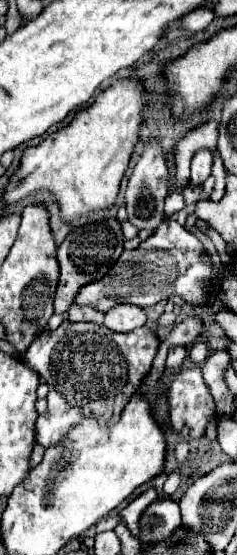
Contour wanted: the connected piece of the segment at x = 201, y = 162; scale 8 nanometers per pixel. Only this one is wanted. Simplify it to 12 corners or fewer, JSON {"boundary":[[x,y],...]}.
{"boundary":[[199,150],[191,160],[191,184],[211,176],[213,156]]}

